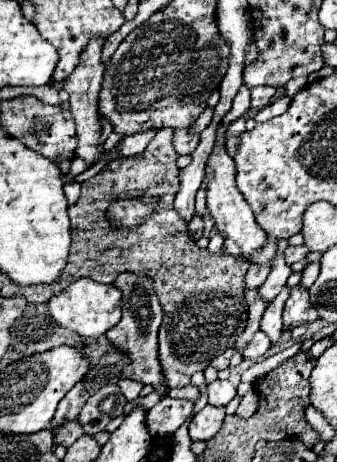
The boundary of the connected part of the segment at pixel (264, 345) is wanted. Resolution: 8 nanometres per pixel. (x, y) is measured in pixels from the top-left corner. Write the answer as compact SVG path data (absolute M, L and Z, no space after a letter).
M257 331L255 337L253 337L253 341L251 341L251 343L247 345L247 349L245 349L245 359L257 361L257 359L261 359L261 357L267 353L269 347L271 347L269 337L267 337L263 331Z

